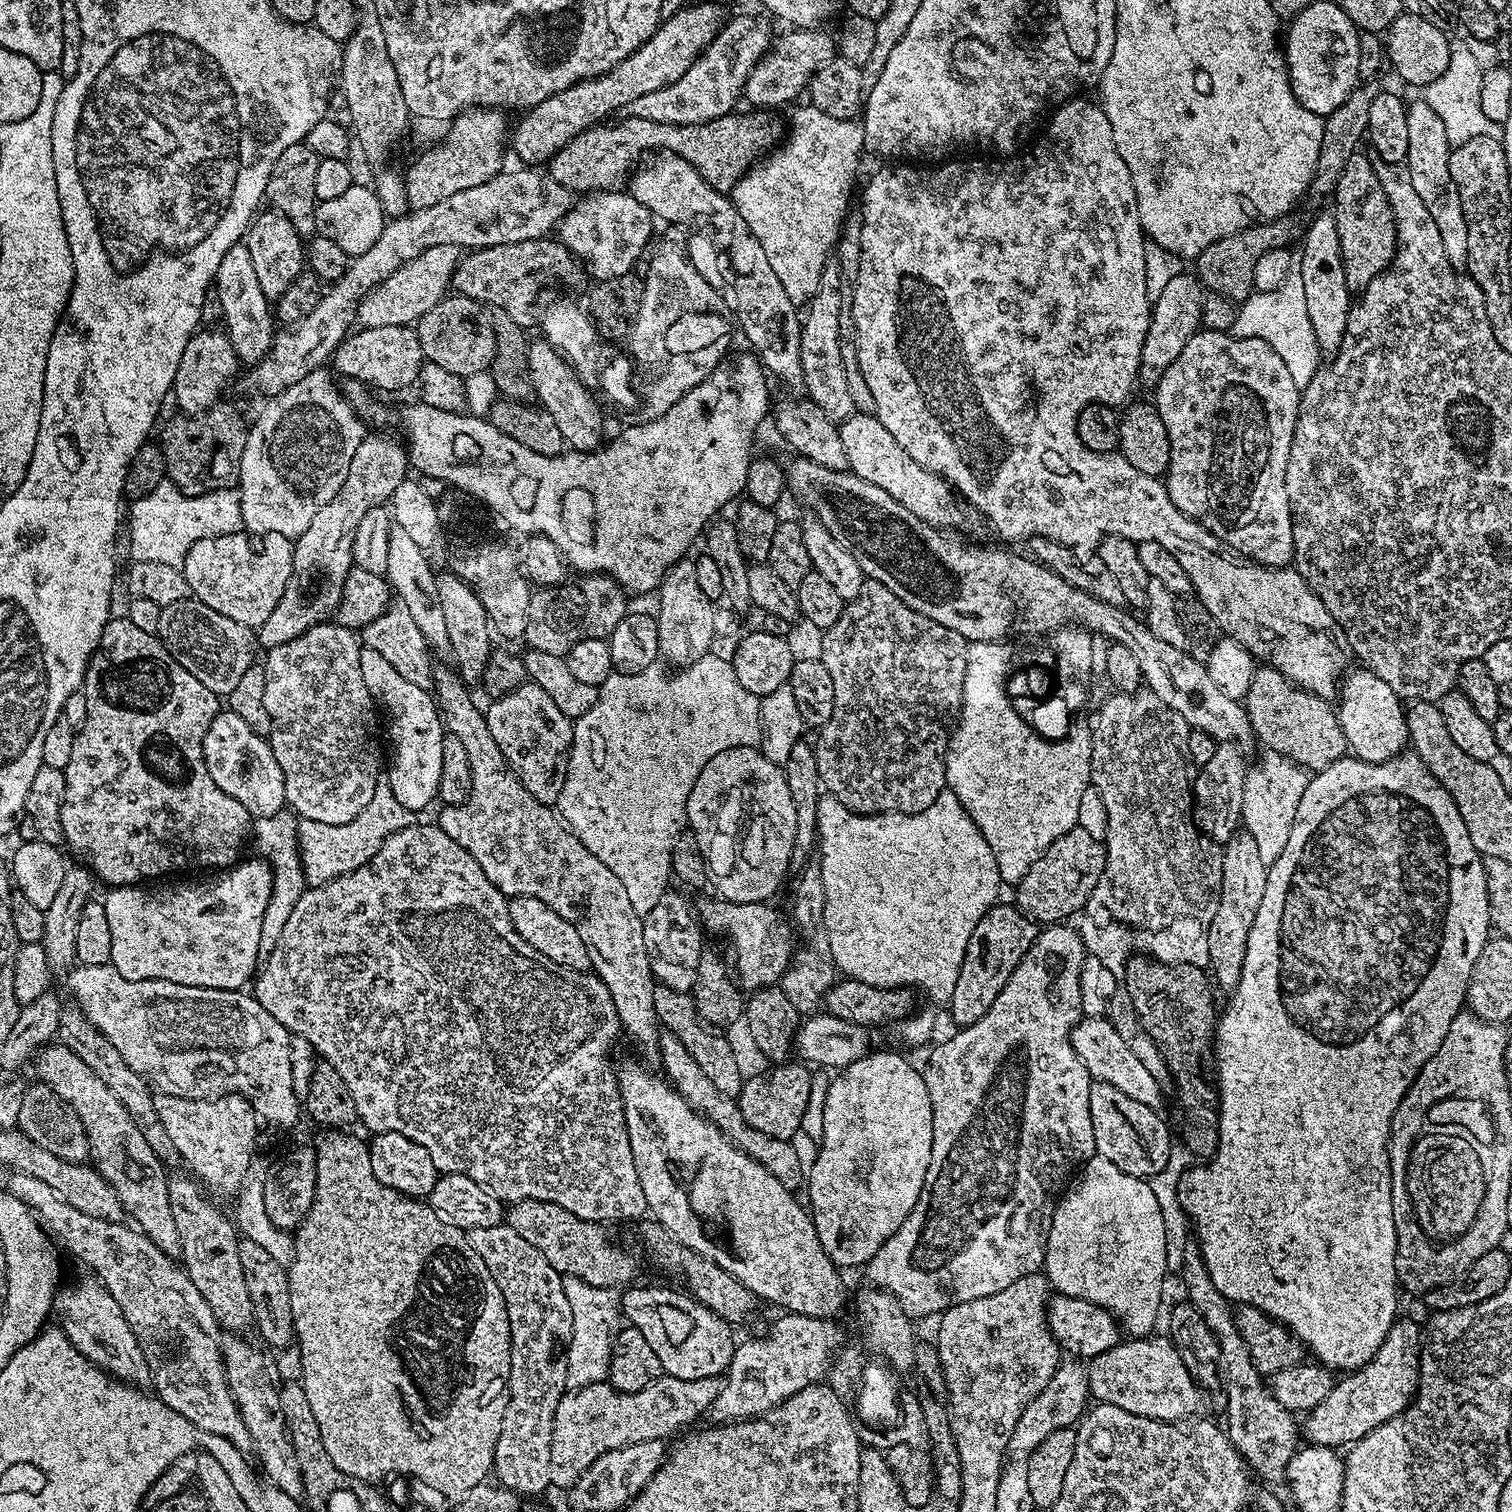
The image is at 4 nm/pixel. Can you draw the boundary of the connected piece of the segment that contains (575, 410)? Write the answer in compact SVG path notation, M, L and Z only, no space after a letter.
M544 338L533 339L528 346L528 361L530 362L530 378L532 390L540 407L544 408L562 430L562 438L569 449L577 452L590 452L600 447L600 427L604 420L600 417L600 408L592 401L586 385L580 381L577 370L561 353Z

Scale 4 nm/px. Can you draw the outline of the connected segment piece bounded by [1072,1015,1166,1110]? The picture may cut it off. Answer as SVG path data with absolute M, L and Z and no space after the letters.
M1085 1015L1077 1019L1072 1026L1072 1045L1093 1080L1110 1082L1110 1086L1118 1086L1122 1094L1130 1094L1134 1102L1142 1102L1157 1110L1163 1109L1166 1096L1160 1092L1159 1083L1154 1080L1146 1067L1142 1066L1141 1059L1130 1050L1130 1046L1118 1036L1108 1018L1103 1015Z

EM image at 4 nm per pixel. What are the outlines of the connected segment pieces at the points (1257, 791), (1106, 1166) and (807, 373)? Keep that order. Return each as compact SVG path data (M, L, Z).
M1265 751L1263 755L1260 765L1245 775L1240 819L1243 831L1254 838L1262 862L1270 866L1286 848L1286 838L1290 838L1290 826L1294 826L1294 814L1298 814L1298 802L1302 802L1310 776L1299 764L1282 754Z
M1093 1155L1079 1169L1078 1175L1056 1205L1048 1227L1042 1271L1048 1277L1049 1285L1059 1295L1082 1298L1094 1306L1107 1308L1113 1321L1118 1322L1129 1337L1147 1338L1153 1335L1155 1328L1152 1327L1160 1316L1164 1276L1169 1275L1165 1235L1162 1210L1154 1198L1149 1181L1126 1174L1121 1168L1114 1166L1112 1160Z
M836 258L829 259L828 265L822 270L820 288L816 291L816 297L807 305L808 317L804 320L804 328L799 329L801 366L804 374L806 396L811 403L822 411L833 422L840 422L853 415L857 411L856 396L852 393L852 380L848 377L848 368L844 365L844 348L840 345L840 319L846 316L846 296L840 291L844 288L844 276L840 273L840 264Z

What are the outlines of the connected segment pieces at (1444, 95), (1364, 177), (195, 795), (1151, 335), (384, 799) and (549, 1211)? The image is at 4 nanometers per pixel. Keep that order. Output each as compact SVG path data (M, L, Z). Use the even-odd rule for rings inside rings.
M1453 47L1450 62L1437 80L1431 80L1423 89L1423 103L1428 104L1442 118L1442 126L1448 135L1449 145L1455 146L1470 138L1479 136L1500 136L1501 125L1486 118L1480 101L1480 91L1484 81L1485 69L1480 68L1476 56L1468 48Z
M1363 154L1352 156L1350 162L1346 162L1342 178L1338 178L1335 200L1334 215L1338 226L1342 266L1346 270L1349 293L1356 294L1392 265L1397 250L1396 219L1390 210L1386 190L1382 190L1382 182L1378 182L1378 174L1374 174L1372 160Z
M127 618L109 619L104 633L100 636L100 642L95 652L90 657L87 672L84 673L82 695L86 702L86 720L72 738L70 750L70 762L64 770L64 801L62 802L62 814L60 815L60 831L63 843L68 843L67 851L81 856L83 863L90 869L97 881L108 884L112 888L127 888L140 886L143 880L156 880L167 872L180 872L183 868L216 868L215 870L227 870L241 859L240 847L244 839L249 839L253 831L254 817L238 802L238 798L230 798L226 790L218 790L214 778L210 778L210 770L206 768L204 761L204 739L210 726L210 722L221 711L221 701L202 686L198 678L194 678L189 670L183 669L176 662L170 650L166 648L158 635L146 634L146 630L138 630L134 622Z
M1172 276L1164 284L1160 297L1155 297L1150 308L1150 319L1148 321L1148 333L1142 346L1140 355L1141 375L1155 376L1160 379L1170 362L1178 356L1182 346L1201 327L1202 309L1206 300L1203 300L1198 293L1192 292L1196 288L1196 280L1192 276ZM1201 307L1201 308L1200 308Z
M382 776L375 784L374 795L370 798L370 802L366 804L366 809L362 810L356 819L344 824L330 824L316 822L314 819L302 818L298 820L298 848L299 848L299 864L304 871L305 881L309 885L315 886L325 884L339 876L345 876L358 868L365 865L377 853L384 844L384 840L390 834L394 834L403 828L409 828L414 822L414 813L406 810L406 806L402 806L402 802L398 802L398 798L394 798L394 790L388 792L388 788L384 788L384 776Z
M513 1200L506 1208L506 1223L534 1250L538 1250L561 1274L571 1274L585 1284L615 1289L636 1276L636 1264L624 1248L608 1237L607 1227L594 1220L579 1220L570 1210L562 1210L554 1202L545 1200Z

